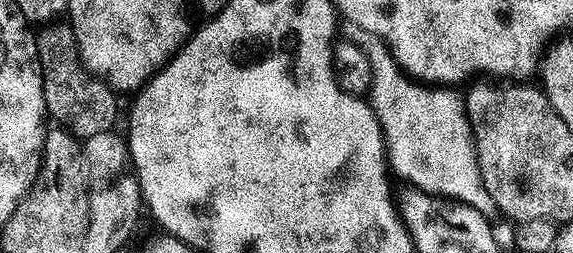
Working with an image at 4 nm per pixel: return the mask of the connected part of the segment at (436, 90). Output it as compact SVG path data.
M345 23L344 38L350 39L371 61L372 89L369 94L371 113L379 121L385 135L387 158L394 176L409 182L410 188L442 200L454 199L454 204L470 207L486 217L498 214L497 204L483 185L481 170L473 144L473 129L465 116L465 105L456 90L445 85L422 83L405 73L392 51L375 33Z

